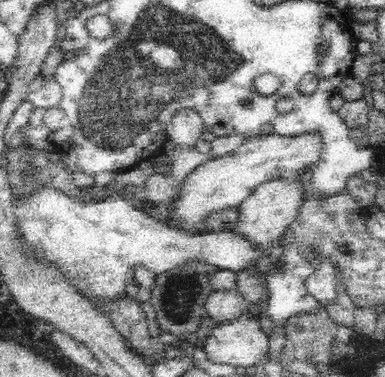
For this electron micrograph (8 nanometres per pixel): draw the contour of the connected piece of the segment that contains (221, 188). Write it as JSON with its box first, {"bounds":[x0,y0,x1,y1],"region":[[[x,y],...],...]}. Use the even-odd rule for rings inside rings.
{"bounds":[169,134,321,230],"region":[[[278,134],[248,136],[242,145],[232,153],[214,160],[208,160],[199,165],[180,184],[182,195],[176,201],[169,213],[172,226],[192,228],[192,230],[206,230],[204,219],[214,211],[228,207],[237,207],[251,194],[251,191],[264,180],[283,172],[284,170],[310,169],[316,161],[321,147],[319,137],[300,135],[300,137],[286,137]]]}

